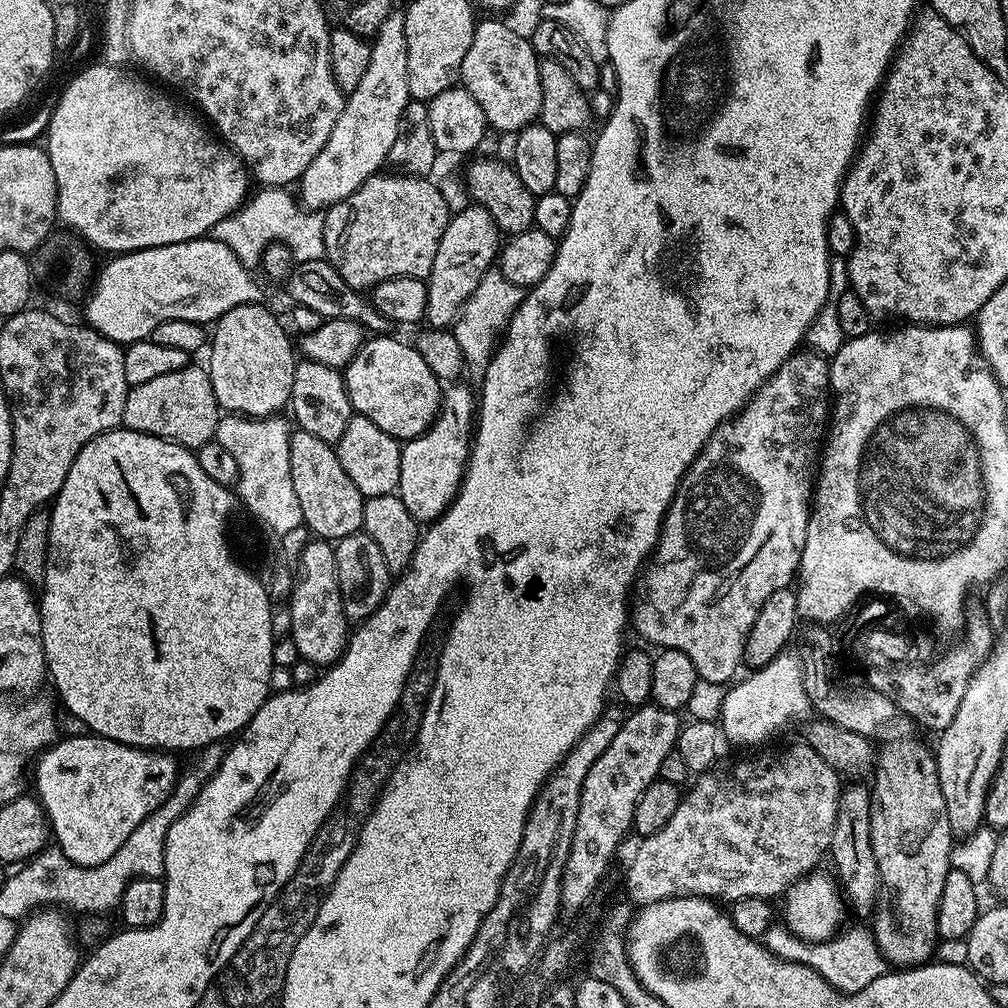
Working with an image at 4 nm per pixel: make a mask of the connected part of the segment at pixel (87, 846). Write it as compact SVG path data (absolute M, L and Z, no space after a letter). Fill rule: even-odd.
M88 734L84 736L68 736L57 739L54 746L49 746L35 757L36 789L34 795L43 806L48 816L48 826L54 837L55 847L64 853L66 858L78 866L93 868L110 858L138 830L138 826L174 790L178 767L177 757L163 750L149 750L126 746L122 742L114 742L105 736Z

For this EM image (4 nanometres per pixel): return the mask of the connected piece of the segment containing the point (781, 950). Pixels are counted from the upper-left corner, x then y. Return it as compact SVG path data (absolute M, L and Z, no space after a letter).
M772 926L766 933L766 947L778 959L805 964L807 968L813 968L825 982L837 988L839 992L851 994L858 990L866 990L866 986L874 982L874 978L883 976L889 971L890 965L878 950L876 940L867 927L847 928L845 927L830 940L809 942L799 940L789 928Z

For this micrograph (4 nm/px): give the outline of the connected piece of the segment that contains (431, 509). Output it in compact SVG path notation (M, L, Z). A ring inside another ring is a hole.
M452 382L443 389L440 412L428 431L401 447L400 487L398 495L406 510L417 522L431 522L452 505L464 481L464 469L470 455L470 437L474 432L474 417L478 404L474 392L463 382Z

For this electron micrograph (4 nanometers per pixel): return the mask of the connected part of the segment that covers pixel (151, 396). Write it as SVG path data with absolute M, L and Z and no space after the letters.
M189 366L182 370L174 370L174 374L161 374L150 382L131 385L126 398L123 427L135 432L145 432L175 444L181 444L189 450L200 450L203 444L212 444L216 439L216 427L222 419L222 409L214 398L214 386L208 377L207 367Z

